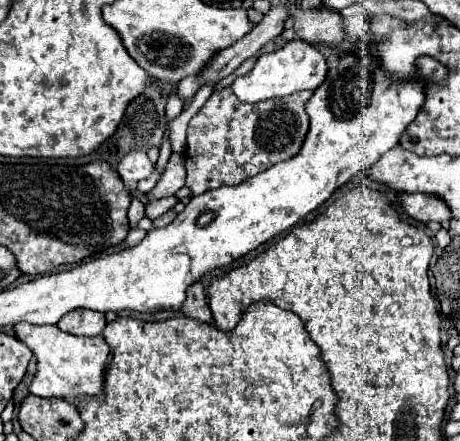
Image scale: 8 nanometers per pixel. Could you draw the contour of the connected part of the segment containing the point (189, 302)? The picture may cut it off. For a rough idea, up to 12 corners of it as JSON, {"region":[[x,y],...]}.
{"region":[[202,282],[188,288],[182,312],[202,322],[212,322]]}

